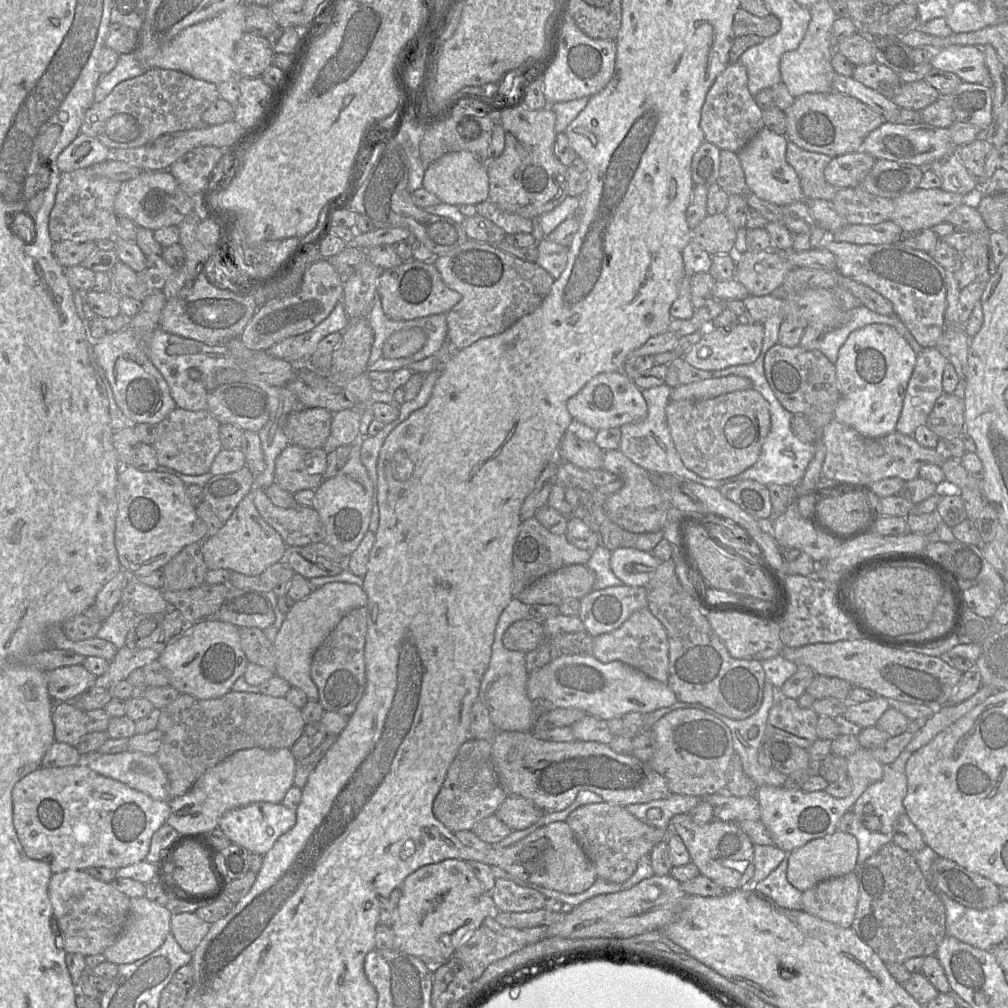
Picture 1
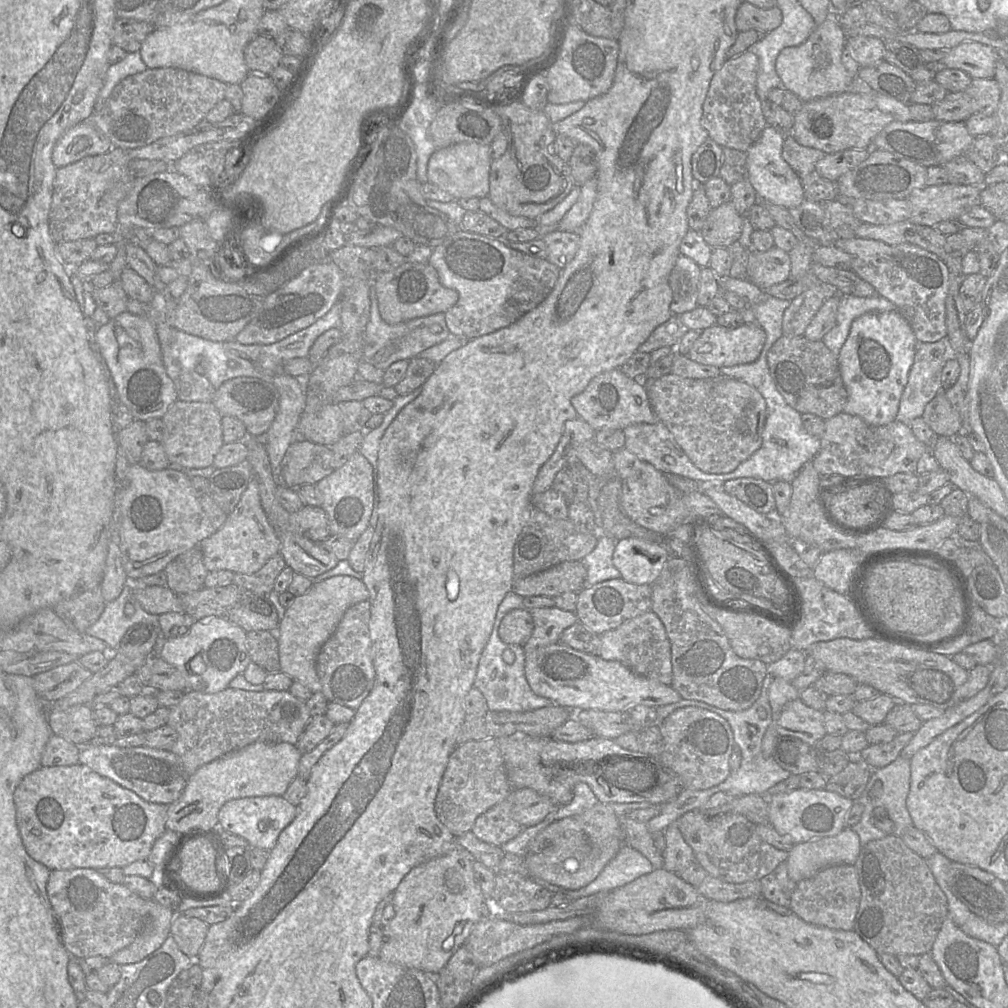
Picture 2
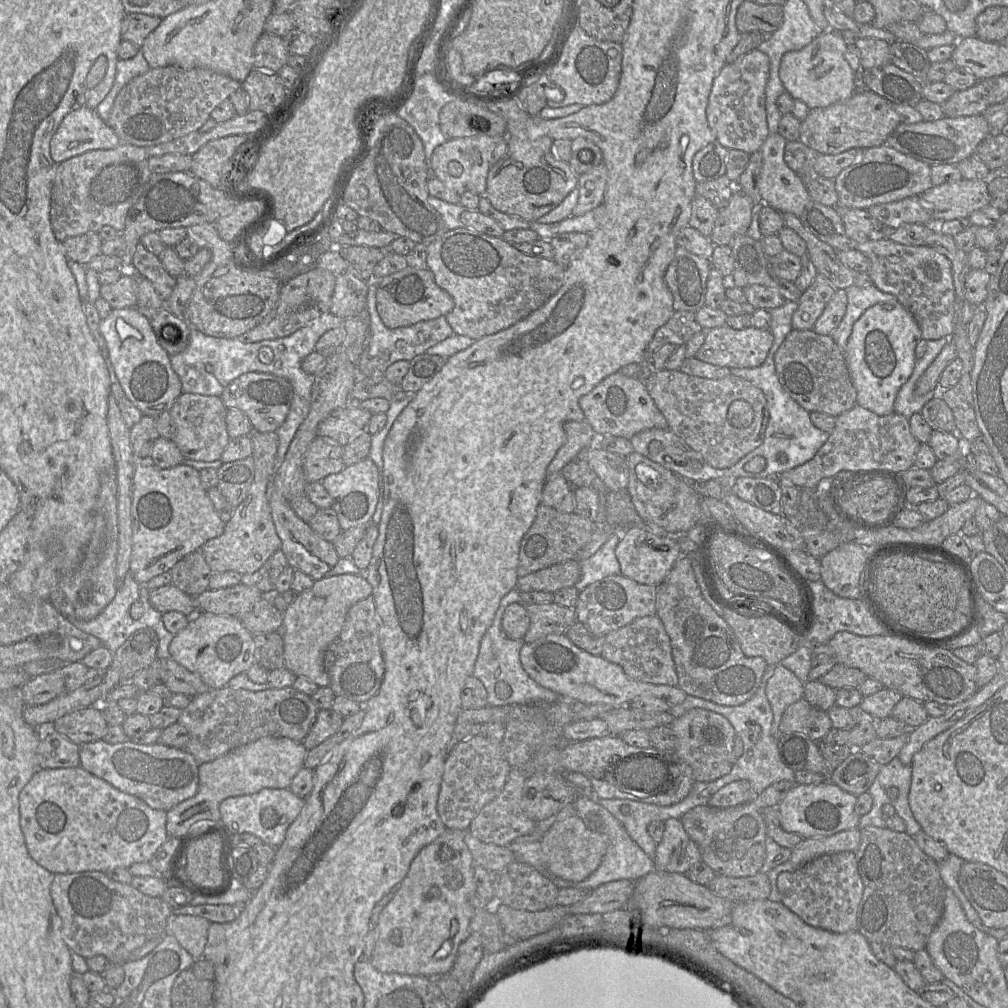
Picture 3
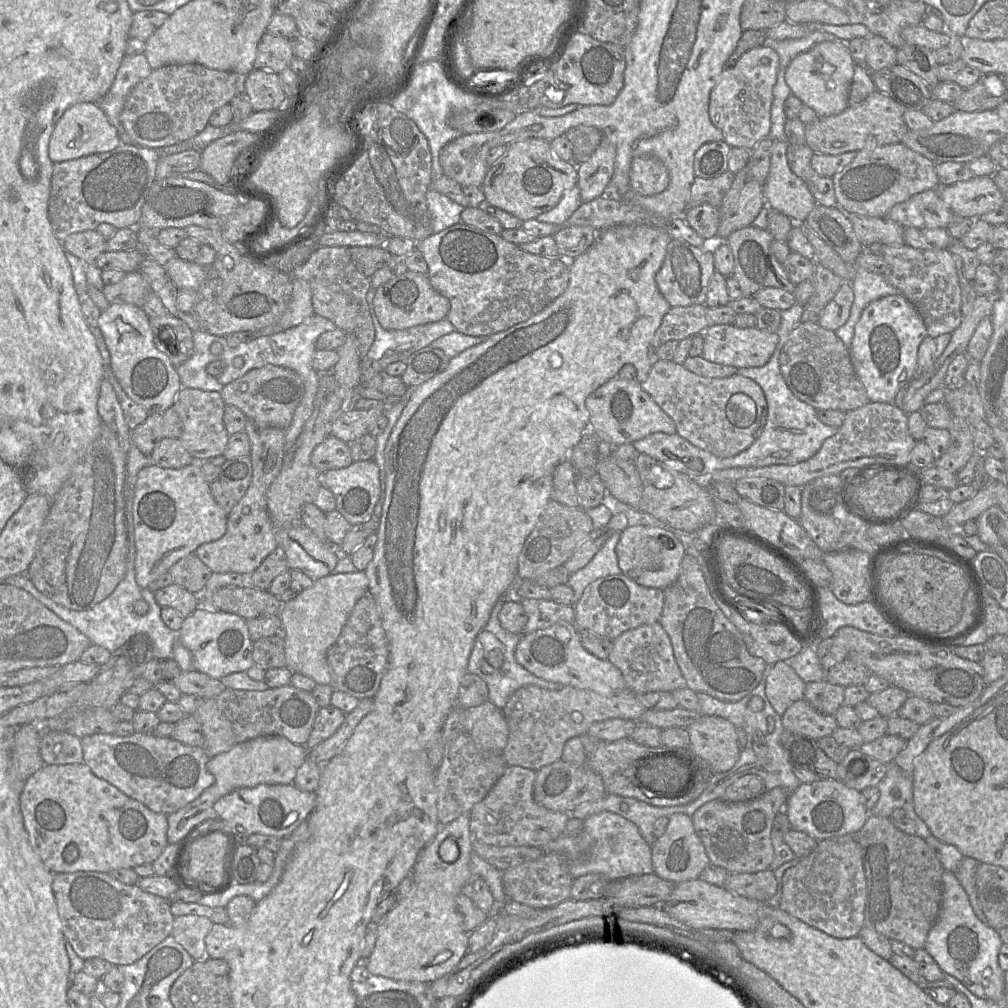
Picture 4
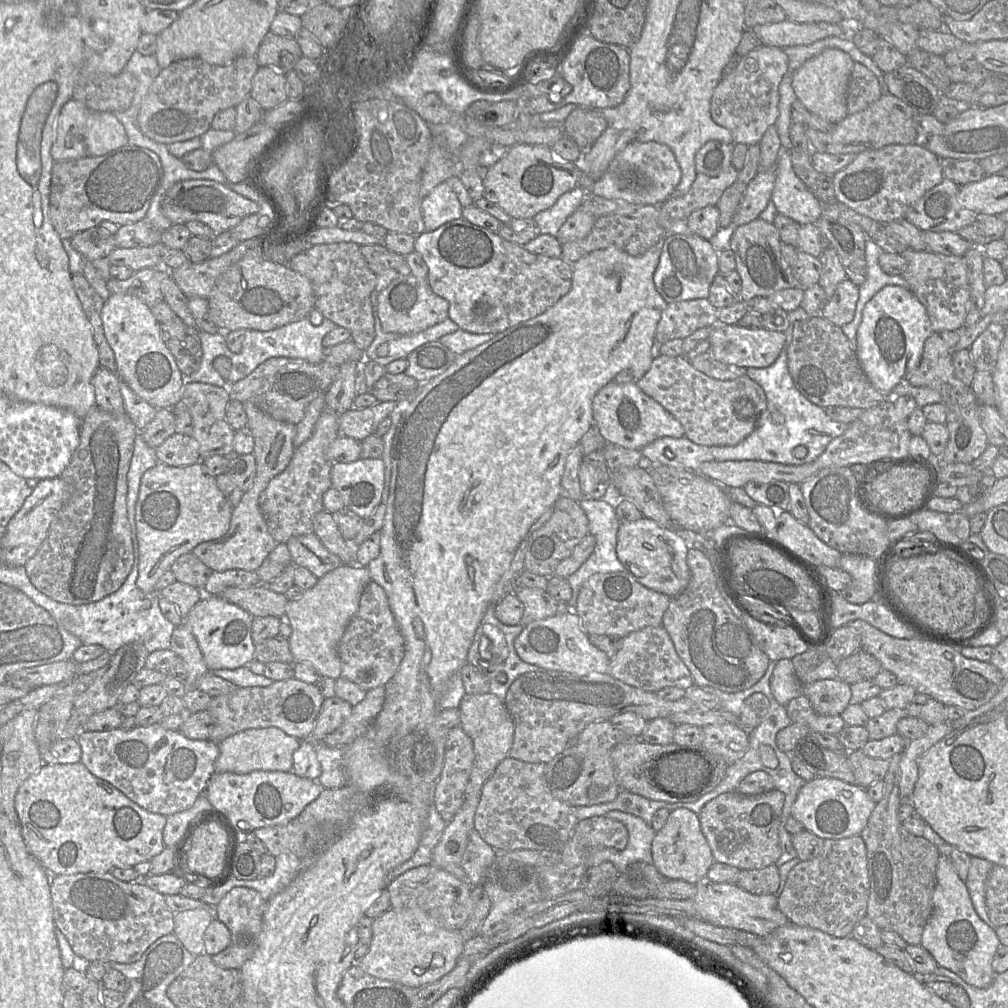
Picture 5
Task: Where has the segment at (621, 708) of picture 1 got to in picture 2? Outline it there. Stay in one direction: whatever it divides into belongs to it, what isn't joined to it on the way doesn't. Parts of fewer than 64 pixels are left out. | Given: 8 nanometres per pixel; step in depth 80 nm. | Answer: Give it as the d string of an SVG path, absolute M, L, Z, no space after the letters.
M560 642L537 648L527 654L525 677L535 694L572 711L593 709L622 712L638 704L659 707L682 699L671 685L638 675L619 661L607 661Z

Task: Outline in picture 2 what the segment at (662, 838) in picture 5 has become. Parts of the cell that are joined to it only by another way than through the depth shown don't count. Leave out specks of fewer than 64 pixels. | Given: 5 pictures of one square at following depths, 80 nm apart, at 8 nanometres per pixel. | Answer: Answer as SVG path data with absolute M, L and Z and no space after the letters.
M676 823L670 824L664 830L666 841L662 853L663 869L670 872L680 872L696 861L693 849L683 838Z

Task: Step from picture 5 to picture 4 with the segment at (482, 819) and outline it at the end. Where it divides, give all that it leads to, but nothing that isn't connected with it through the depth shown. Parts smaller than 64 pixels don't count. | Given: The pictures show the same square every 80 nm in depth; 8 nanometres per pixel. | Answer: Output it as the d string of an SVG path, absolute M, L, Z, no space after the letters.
M507 766L487 796L470 812L472 837L495 846L541 848L563 835L570 814L549 810L535 802L533 797L535 778L535 770L521 766Z

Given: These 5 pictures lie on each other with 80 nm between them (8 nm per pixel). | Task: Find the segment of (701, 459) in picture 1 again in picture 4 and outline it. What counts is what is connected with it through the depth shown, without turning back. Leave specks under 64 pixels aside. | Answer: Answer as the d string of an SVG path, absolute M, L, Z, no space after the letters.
M658 360L641 387L674 420L678 435L719 458L735 456L750 447L767 421L768 406L762 388L739 374L706 378L672 360Z

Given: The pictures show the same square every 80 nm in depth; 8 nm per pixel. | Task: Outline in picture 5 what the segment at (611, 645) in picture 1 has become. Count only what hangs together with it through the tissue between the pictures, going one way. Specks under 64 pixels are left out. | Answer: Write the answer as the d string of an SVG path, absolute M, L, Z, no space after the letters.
M662 626L644 627L623 637L621 648L610 660L609 674L630 686L649 692L672 686L687 689L694 685L690 671Z

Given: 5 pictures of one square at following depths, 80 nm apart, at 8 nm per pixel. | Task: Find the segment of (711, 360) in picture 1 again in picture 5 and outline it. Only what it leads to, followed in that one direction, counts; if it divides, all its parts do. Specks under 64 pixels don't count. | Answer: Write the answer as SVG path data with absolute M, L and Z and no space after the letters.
M716 324L707 340L710 342L710 349L707 352L722 363L745 368L765 368L771 366L779 357L786 336L784 332L765 328L748 329L737 324Z

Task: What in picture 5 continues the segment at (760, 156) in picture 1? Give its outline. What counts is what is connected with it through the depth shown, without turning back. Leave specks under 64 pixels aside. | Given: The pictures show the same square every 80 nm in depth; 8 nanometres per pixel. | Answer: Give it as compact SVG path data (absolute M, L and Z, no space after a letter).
M781 149L774 170L776 181L772 191L771 201L774 203L777 212L795 220L800 225L815 224L823 214L823 204L794 172L788 150Z

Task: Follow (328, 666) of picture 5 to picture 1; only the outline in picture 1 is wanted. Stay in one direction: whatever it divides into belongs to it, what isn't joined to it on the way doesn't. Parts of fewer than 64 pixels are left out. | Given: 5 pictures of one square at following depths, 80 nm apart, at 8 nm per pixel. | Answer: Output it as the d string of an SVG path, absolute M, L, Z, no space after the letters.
M330 582L310 592L304 599L294 603L274 641L276 675L285 679L291 687L301 689L309 700L319 700L318 688L311 678L313 655L330 635L342 617L350 610L367 605L367 594L354 583Z

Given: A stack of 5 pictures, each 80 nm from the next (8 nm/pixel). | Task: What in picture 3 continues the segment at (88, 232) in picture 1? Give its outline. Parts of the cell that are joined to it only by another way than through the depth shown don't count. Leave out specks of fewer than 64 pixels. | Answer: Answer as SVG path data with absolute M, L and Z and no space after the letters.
M120 143L113 149L91 150L57 164L50 206L50 222L55 238L63 242L67 238L87 232L98 232L104 226L111 226L121 233L125 228L129 210L152 176L148 166L148 148Z

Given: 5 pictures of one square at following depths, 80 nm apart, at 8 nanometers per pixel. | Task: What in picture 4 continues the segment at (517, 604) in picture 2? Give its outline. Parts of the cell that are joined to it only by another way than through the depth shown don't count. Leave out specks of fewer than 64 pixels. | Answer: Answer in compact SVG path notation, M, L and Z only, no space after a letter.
M507 593L506 595L502 595L499 598L495 606L493 607L493 610L491 612L490 618L486 626L484 627L488 631L490 631L490 633L493 633L501 641L502 645L504 645L504 661L502 666L499 668L494 668L488 663L487 659L485 658L484 656L485 632L482 632L481 634L481 631L478 633L476 637L476 640L468 661L468 672L478 675L487 683L488 690L489 690L489 701L491 701L495 706L497 706L500 709L504 709L511 695L516 690L518 690L523 686L536 685L536 686L550 689L550 690L556 690L562 687L559 684L549 682L539 677L536 677L534 674L529 672L521 664L518 663L515 657L515 650L524 634L511 633L509 631L506 631L501 626L499 621L499 612L501 611L503 604L513 597L516 598L514 595L512 595L512 593Z

